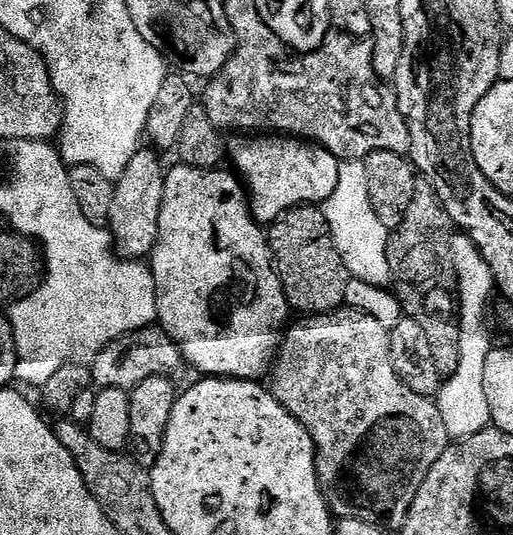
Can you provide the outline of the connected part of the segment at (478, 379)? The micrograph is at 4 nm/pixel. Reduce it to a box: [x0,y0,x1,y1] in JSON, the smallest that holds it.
[437,231,497,442]

